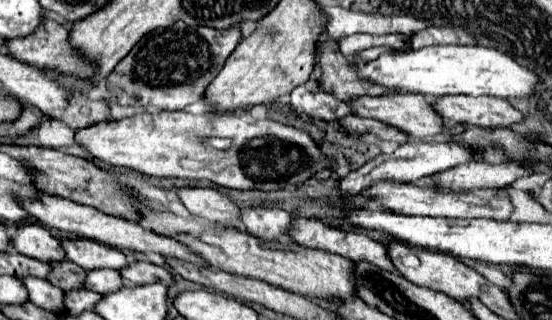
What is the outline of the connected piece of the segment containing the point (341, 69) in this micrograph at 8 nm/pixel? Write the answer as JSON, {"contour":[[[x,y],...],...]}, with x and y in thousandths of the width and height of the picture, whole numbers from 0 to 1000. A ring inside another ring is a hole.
{"contour":[[[583,125],[576,131],[572,150],[572,181],[576,181],[576,213],[580,213],[580,244],[576,263],[583,281],[601,288],[616,313],[634,313],[645,300],[688,300],[699,294],[699,275],[667,263],[663,250],[652,250],[638,219],[630,181],[620,172],[609,125]]]}

